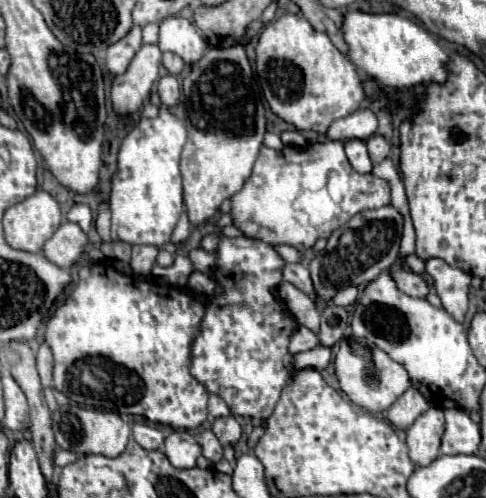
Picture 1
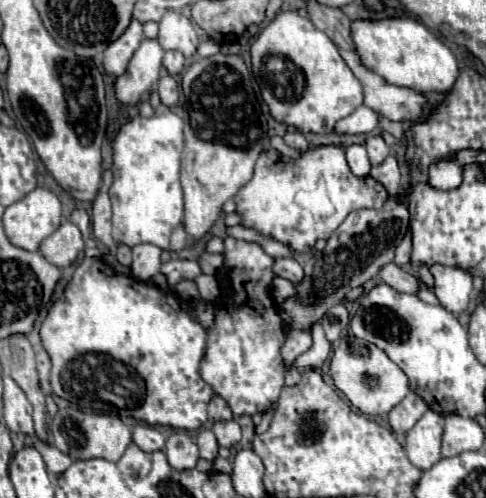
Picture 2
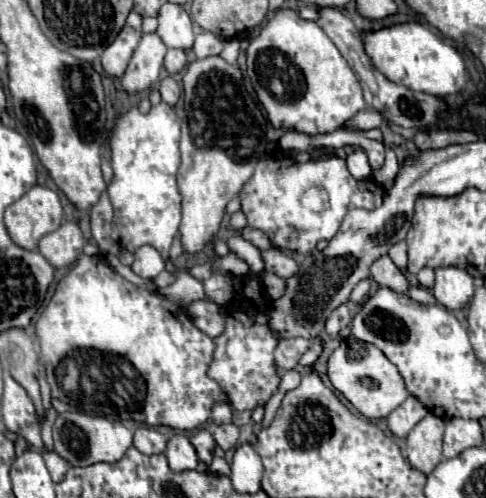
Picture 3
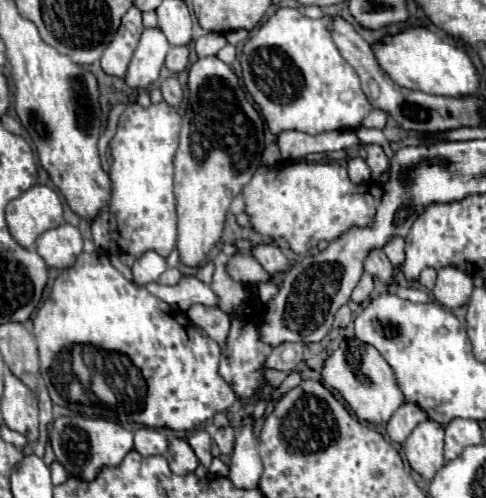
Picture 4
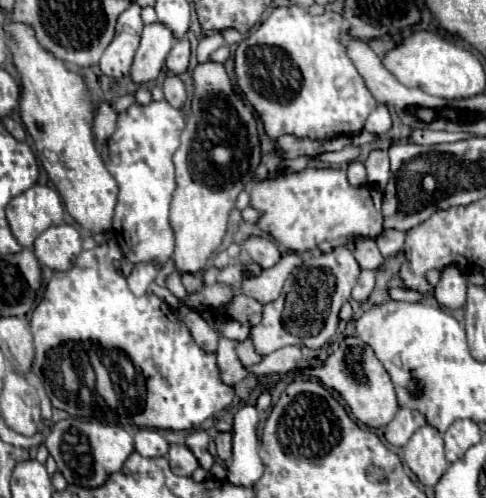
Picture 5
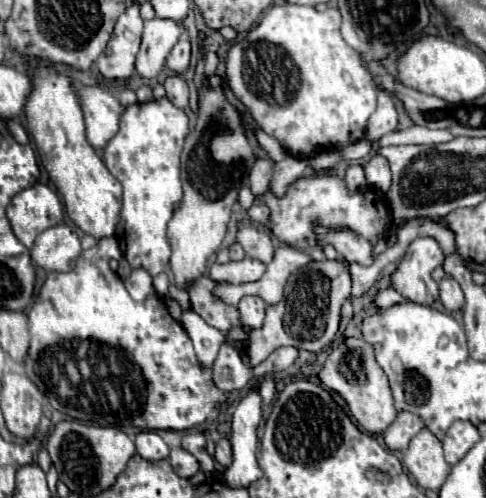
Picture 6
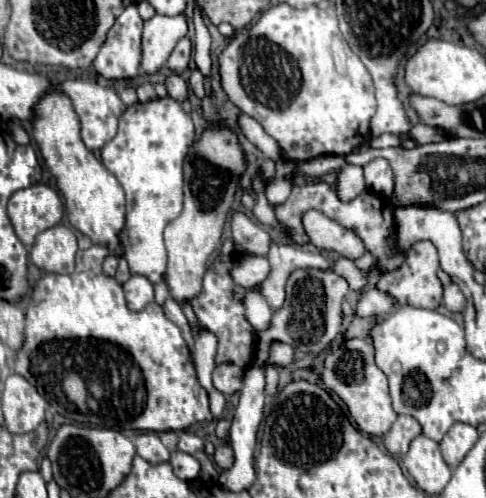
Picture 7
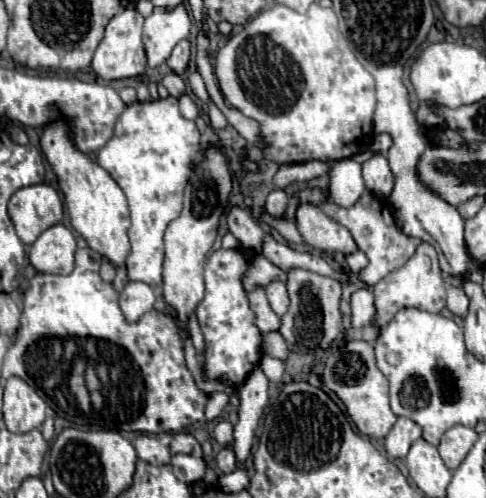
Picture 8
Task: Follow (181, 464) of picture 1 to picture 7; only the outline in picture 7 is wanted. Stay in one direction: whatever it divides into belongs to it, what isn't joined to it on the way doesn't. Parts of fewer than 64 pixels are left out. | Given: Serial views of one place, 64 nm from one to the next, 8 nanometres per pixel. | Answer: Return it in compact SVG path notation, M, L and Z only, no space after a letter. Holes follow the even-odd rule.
M174 450L174 452L172 452L170 464L172 464L176 476L178 476L180 480L186 480L186 482L198 478L200 468L202 468L200 462L198 462L194 456L190 456L190 454L186 454L186 452L180 452L180 450Z

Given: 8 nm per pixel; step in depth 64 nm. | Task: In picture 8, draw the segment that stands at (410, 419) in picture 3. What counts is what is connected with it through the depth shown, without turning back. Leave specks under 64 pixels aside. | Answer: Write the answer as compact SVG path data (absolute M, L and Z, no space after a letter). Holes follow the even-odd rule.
M398 418L384 440L384 448L392 458L406 458L410 446L422 438L422 428L410 418Z

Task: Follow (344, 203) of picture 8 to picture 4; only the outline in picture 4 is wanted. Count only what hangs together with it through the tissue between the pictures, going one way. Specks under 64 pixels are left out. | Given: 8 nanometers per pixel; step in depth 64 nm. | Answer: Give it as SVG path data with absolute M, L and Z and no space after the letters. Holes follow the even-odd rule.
M350 158L348 160L348 176L354 184L364 184L370 180L368 164L362 158Z

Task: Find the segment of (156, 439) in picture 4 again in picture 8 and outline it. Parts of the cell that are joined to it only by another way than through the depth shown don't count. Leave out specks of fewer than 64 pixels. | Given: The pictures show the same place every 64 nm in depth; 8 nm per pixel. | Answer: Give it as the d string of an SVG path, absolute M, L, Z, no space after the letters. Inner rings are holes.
M138 436L134 442L136 454L140 460L154 464L154 466L162 466L162 464L170 464L170 450L166 446L162 446L154 436Z

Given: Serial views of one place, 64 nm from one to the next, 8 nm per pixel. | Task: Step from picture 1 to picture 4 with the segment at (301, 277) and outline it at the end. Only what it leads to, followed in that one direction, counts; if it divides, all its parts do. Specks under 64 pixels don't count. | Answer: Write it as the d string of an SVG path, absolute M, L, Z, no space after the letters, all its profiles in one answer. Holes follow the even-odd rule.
M256 244L250 248L250 254L264 266L266 272L286 272L290 268L290 260L280 252L276 244Z

